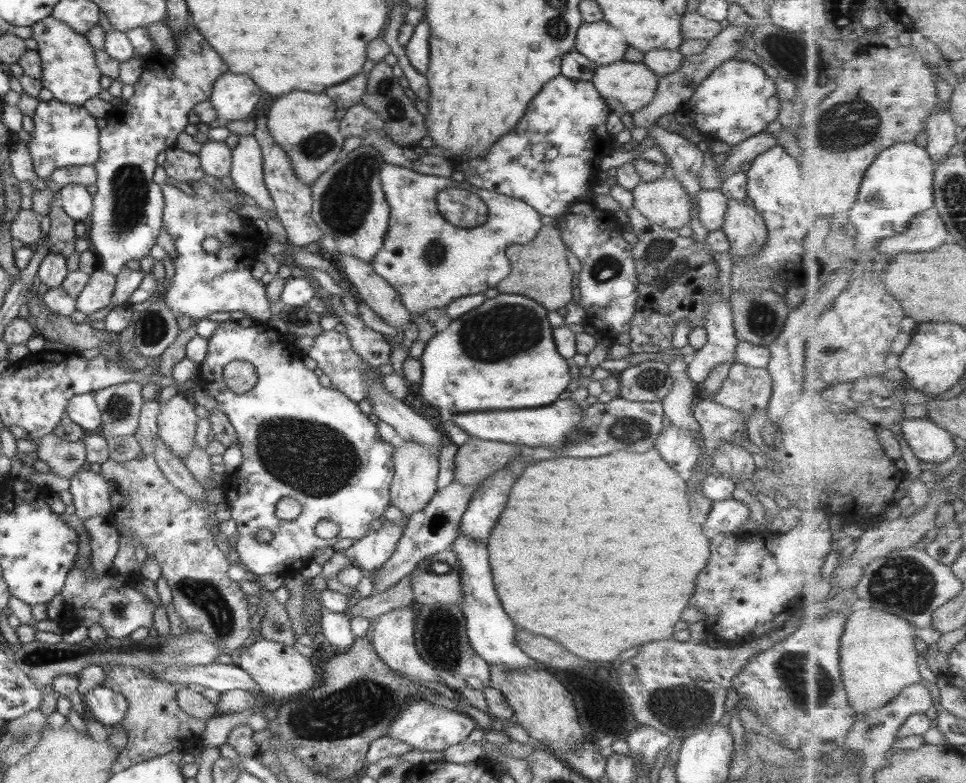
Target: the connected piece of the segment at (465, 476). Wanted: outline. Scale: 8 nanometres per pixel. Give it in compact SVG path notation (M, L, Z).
M469 437L467 442L458 445L453 462L453 479L459 484L469 486L484 481L489 475L506 466L506 462L517 453L516 446L503 442L484 441L475 437Z

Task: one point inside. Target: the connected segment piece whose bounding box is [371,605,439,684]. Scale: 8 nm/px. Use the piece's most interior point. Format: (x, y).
(393, 642)

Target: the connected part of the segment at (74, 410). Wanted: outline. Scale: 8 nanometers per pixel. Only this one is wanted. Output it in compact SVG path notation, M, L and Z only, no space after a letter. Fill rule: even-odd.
M93 393L72 396L68 400L64 413L73 424L80 426L87 433L97 432L101 416L93 400Z

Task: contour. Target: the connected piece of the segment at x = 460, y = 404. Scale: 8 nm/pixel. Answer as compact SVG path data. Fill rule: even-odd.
M497 294L495 298L485 299L477 308L451 319L441 332L437 331L424 344L418 358L422 366L420 399L446 415L548 406L566 390L571 378L565 359L556 351L547 313L529 298L517 294Z

